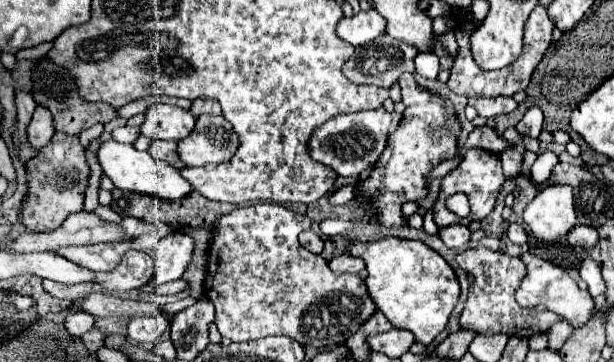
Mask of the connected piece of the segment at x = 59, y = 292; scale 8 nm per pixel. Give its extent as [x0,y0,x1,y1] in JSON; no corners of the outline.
[43,280,93,300]

